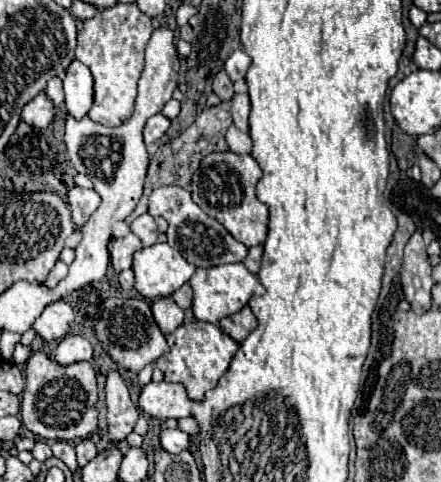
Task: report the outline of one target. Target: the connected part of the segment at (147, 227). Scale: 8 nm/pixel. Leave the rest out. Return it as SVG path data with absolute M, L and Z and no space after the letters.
M143 214L135 218L131 224L131 230L141 238L143 246L153 246L157 242L157 224L151 214Z

